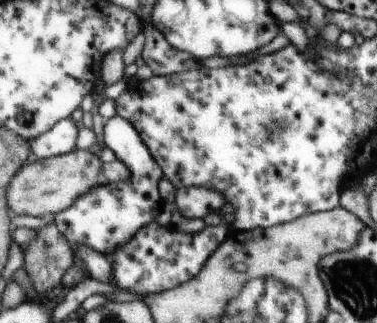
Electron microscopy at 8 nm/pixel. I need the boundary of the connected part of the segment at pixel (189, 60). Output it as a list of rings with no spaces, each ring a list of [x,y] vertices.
[[[147,24],[142,33],[144,46],[141,59],[154,76],[204,68],[193,55],[172,47],[158,28]]]

